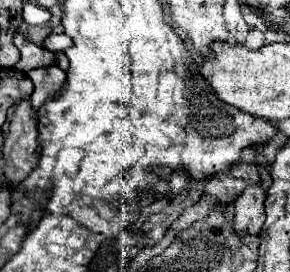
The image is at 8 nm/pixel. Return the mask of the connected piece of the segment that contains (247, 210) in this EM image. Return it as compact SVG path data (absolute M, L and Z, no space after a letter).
M260 183L244 189L244 193L234 201L234 233L260 233L264 225L264 201L266 193Z

